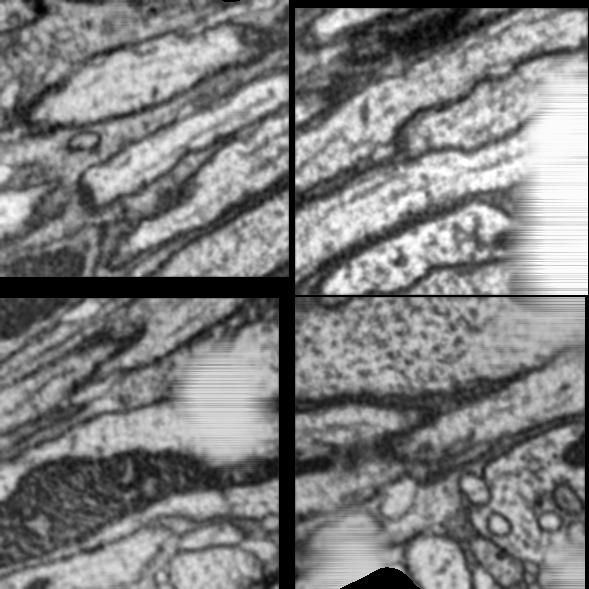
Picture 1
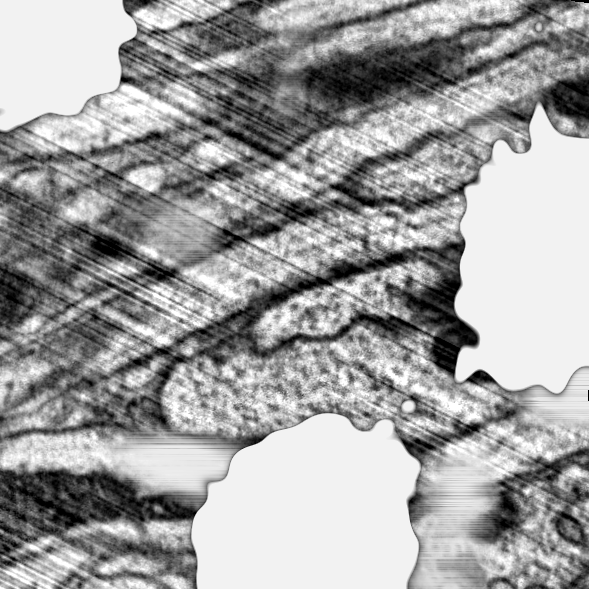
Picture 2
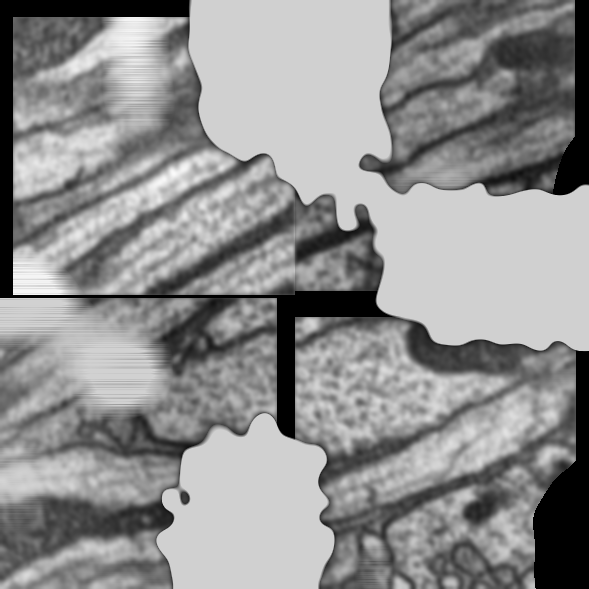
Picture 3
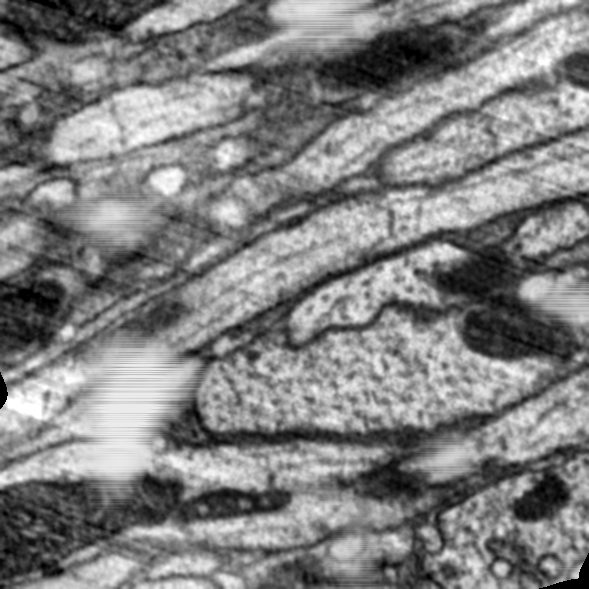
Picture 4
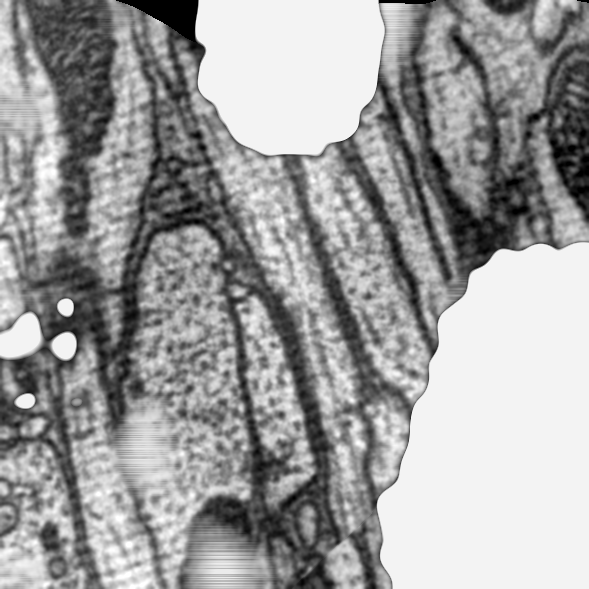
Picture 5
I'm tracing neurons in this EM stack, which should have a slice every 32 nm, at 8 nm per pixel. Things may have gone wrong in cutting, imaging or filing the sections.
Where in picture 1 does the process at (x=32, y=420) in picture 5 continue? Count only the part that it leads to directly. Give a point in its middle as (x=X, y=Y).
(x=473, y=486)

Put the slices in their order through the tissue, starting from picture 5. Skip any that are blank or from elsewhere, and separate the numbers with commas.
5, 3, 1, 2, 4

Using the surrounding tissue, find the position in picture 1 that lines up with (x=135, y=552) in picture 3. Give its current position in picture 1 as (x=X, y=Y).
(x=226, y=509)

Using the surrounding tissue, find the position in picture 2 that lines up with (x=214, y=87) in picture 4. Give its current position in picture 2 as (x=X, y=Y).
(x=200, y=88)

